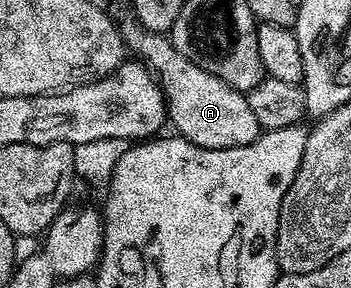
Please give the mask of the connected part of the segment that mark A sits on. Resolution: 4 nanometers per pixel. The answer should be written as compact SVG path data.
M134 17L121 22L119 29L125 48L131 54L133 51L136 54L133 56L155 74L164 94L167 122L176 126L175 134L179 138L206 149L230 149L250 145L261 135L260 122L254 117L254 109L250 109L245 92L226 85L226 81L214 77L214 73L182 57L182 53L172 46L171 38L146 31Z

